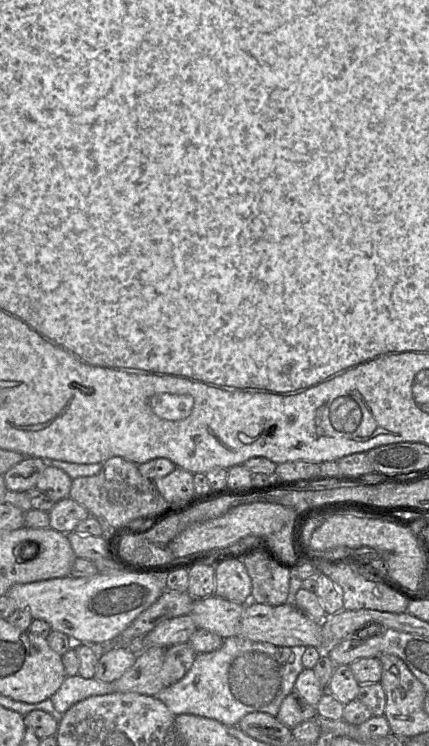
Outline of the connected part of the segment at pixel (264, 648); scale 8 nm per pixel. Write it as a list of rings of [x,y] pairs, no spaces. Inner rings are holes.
[[[239,636],[225,638],[220,649],[198,653],[190,670],[178,682],[154,695],[175,716],[181,711],[210,718],[228,726],[237,726],[247,714],[264,712],[276,717],[284,698],[294,691],[295,681],[304,669],[302,655],[304,646],[283,647],[266,642],[254,642]]]

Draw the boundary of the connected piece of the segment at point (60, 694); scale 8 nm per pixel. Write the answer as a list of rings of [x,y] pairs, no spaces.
[[[80,675],[66,676],[60,688],[50,699],[56,713],[64,714],[71,706],[91,696],[114,692],[112,682],[103,682],[93,678],[85,679]]]

